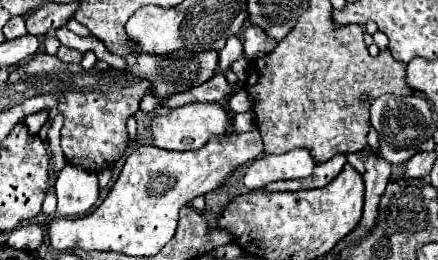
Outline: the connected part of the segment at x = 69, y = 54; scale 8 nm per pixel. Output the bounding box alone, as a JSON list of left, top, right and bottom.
[56,48,82,64]

